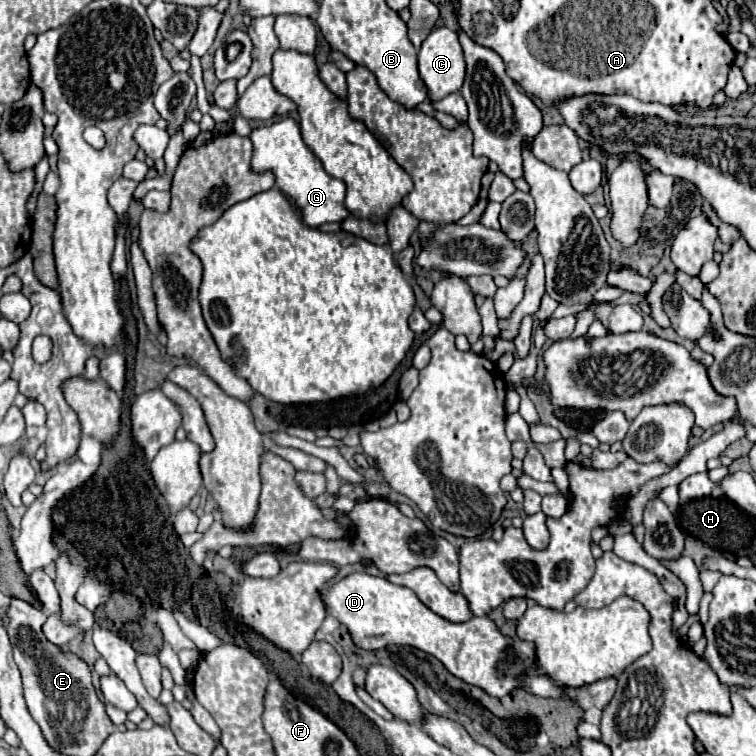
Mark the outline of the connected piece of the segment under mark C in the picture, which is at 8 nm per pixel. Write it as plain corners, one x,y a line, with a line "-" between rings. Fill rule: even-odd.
446,26
434,28
428,34
428,38
422,42
422,48
418,52
418,68
420,68
420,78
428,86
430,100
442,100
448,94
458,92
462,88
466,74
466,64
464,64
462,46
458,42
458,34

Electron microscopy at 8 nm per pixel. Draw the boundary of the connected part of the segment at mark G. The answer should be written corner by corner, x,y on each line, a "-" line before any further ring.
284,118
270,126
254,128
250,140
254,148
250,170
256,174
272,172
276,178
276,188
294,200
294,206
300,212
302,222
306,226
318,228
326,222
342,222
350,216
350,212
344,206
344,194
346,194
344,182
332,178
324,170
322,162
314,156
314,152
308,150
308,146
302,140
300,124
294,118

